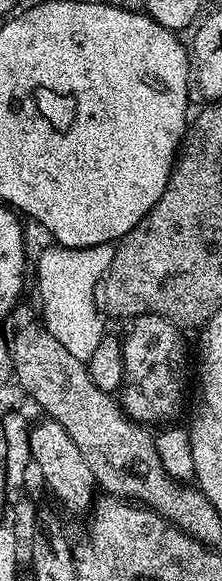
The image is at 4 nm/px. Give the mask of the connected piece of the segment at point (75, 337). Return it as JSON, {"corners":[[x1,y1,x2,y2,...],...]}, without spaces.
{"corners":[[54,243,48,246,40,255,39,266,35,269,39,276,39,301,43,304,41,320,49,335,53,335,65,351,70,351,76,359,85,363,93,351,97,351,97,343,101,343,105,336,104,318,95,301,95,291,113,263,115,245,94,245,84,249,67,249]]}

